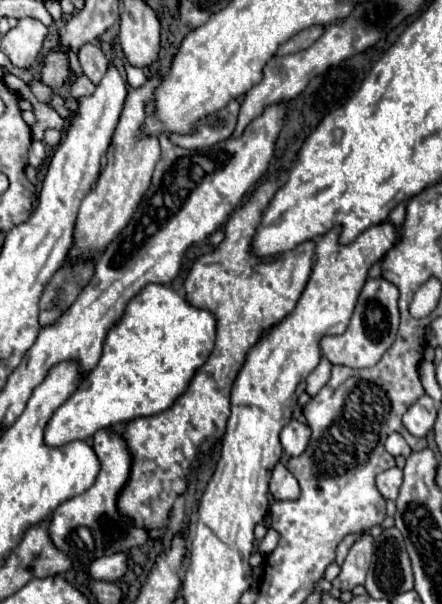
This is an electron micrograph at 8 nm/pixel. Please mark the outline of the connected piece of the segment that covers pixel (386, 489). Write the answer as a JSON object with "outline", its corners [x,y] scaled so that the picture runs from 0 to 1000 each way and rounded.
{"outline":[[[891,772],[882,778],[869,778],[869,781],[860,781],[851,788],[851,805],[860,808],[860,818],[869,825],[896,828],[900,811],[905,811],[905,801],[910,801],[910,778],[900,772]]]}

